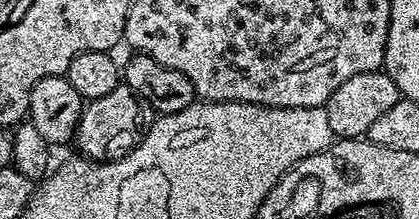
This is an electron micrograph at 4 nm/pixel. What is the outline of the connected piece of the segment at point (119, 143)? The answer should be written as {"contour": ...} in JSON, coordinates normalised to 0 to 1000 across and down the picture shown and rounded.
{"contour":[[[296,379],[274,397],[258,434],[210,466],[196,493],[193,539],[184,566],[179,662],[186,662],[191,712],[217,735],[258,735],[298,712],[327,667],[351,584],[346,553],[348,484],[327,420]]]}

